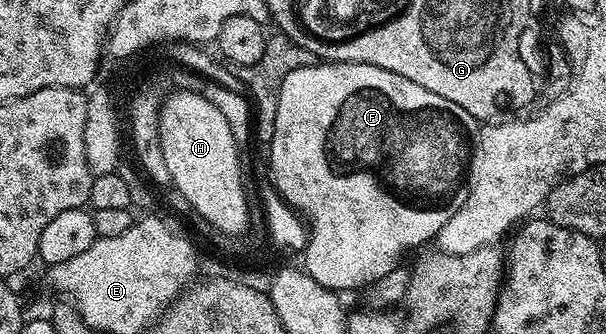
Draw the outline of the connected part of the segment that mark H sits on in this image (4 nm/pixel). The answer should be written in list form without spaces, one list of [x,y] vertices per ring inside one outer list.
[[[199,95],[165,98],[159,111],[159,147],[167,161],[173,188],[190,201],[190,208],[226,234],[247,232],[244,187],[239,184],[239,146],[231,142],[228,123]]]

